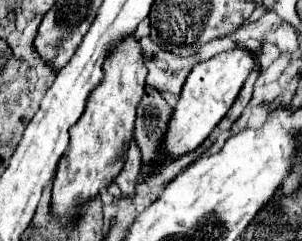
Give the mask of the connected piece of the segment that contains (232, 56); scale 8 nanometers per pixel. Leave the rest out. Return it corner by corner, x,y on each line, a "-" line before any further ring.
236,45
234,49
222,51
214,55
208,61
202,61
194,65
190,77
184,83
182,95
178,99
178,105
174,109
174,115
170,119
170,127
166,133
166,149
170,157
180,157
188,151
194,151
202,141
214,131
214,127
224,119
228,109
234,105
246,77
254,69
254,53
246,47

